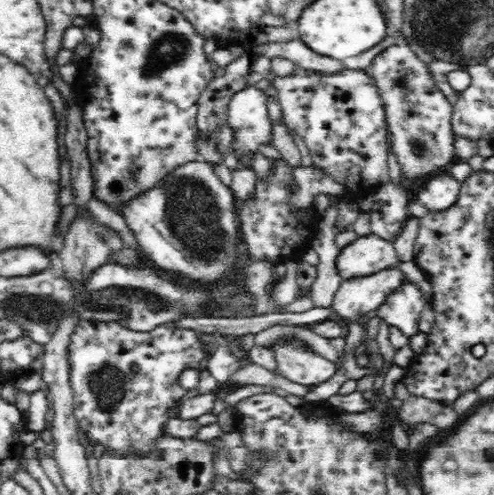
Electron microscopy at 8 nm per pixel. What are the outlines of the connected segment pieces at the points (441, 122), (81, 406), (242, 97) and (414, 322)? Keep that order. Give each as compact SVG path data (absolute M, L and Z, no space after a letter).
M391 45L382 53L375 56L372 63L365 69L365 73L370 75L378 94L382 97L385 106L385 119L387 131L391 134L390 148L397 157L397 162L401 166L401 174L406 180L418 182L426 179L432 173L441 172L448 169L457 156L454 152L452 142L454 142L454 132L451 126L451 106L450 101L438 90L434 84L434 79L428 71L428 67L423 60L417 57L412 48L407 46Z
M80 320L69 337L70 345L68 346L68 363L69 363L69 379L73 389L74 398L74 416L78 421L84 441L87 446L96 447L97 449L109 445L109 448L114 448L118 453L124 453L128 448L140 449L142 453L151 445L151 441L156 436L162 436L164 432L164 424L168 420L168 410L175 409L178 402L184 398L187 391L178 383L178 374L182 373L186 368L198 369L201 361L205 358L203 344L199 341L198 334L194 330L178 327L176 322L159 325L150 332L134 332L130 327L123 327L114 321L102 322L95 320Z
M248 84L230 96L227 106L227 122L234 131L235 155L251 160L261 145L270 143L272 124L268 117L265 91Z
M404 278L402 284L386 296L384 304L380 304L374 314L408 338L419 332L420 312L424 310L426 301L418 286Z

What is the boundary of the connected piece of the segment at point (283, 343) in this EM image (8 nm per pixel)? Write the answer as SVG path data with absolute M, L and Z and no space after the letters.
M294 334L280 337L270 347L278 373L306 387L320 384L337 370L334 363L318 355Z

